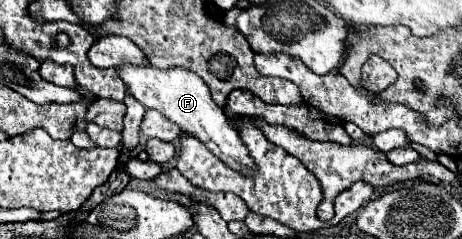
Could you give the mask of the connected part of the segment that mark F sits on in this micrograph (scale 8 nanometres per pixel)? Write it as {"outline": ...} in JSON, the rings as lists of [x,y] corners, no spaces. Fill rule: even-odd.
{"outline":[[[120,66],[118,68],[120,78],[124,80],[130,94],[146,108],[158,110],[166,120],[180,126],[182,132],[196,136],[200,142],[206,144],[206,148],[218,156],[228,168],[240,172],[242,176],[254,174],[254,158],[250,156],[248,148],[242,144],[242,138],[238,130],[232,126],[228,116],[220,106],[214,104],[210,90],[206,84],[194,74],[184,68],[172,68],[172,70],[160,70],[154,66]]]}

